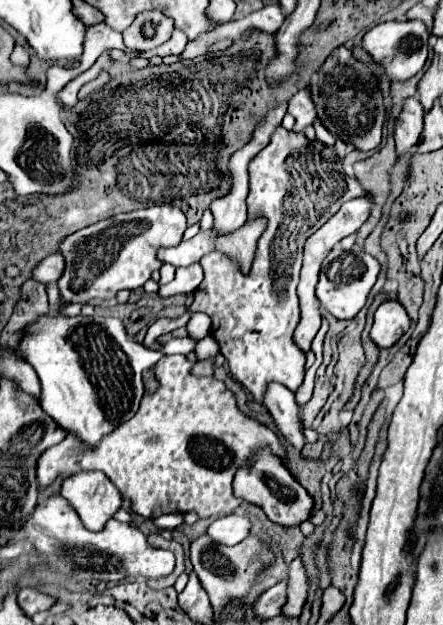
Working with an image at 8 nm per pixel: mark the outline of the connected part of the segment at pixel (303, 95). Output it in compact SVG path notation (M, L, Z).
M309 86L301 88L289 102L291 102L291 112L293 112L295 120L297 120L297 124L295 124L293 130L295 132L303 132L303 128L309 126L309 124L313 124L313 120L317 116L317 110L315 110Z

